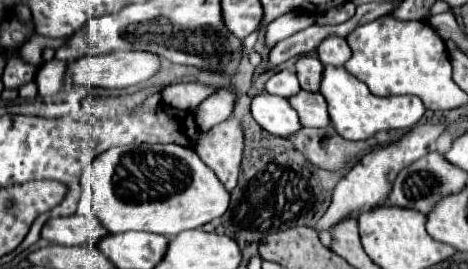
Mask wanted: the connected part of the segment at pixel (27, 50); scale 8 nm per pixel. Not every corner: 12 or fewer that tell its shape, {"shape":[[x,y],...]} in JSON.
{"shape":[[34,34],[18,50],[18,55],[40,66],[46,47],[58,49],[66,39]]}

